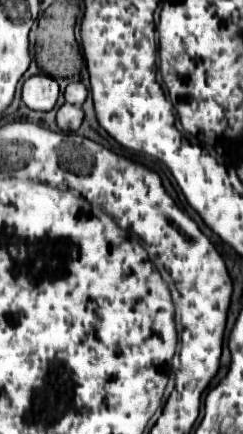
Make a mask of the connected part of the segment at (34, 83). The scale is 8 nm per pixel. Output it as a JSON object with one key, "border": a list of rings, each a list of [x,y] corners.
{"border":[[[34,75],[26,79],[22,87],[22,101],[34,111],[50,111],[56,105],[58,95],[58,83],[48,75]]]}

